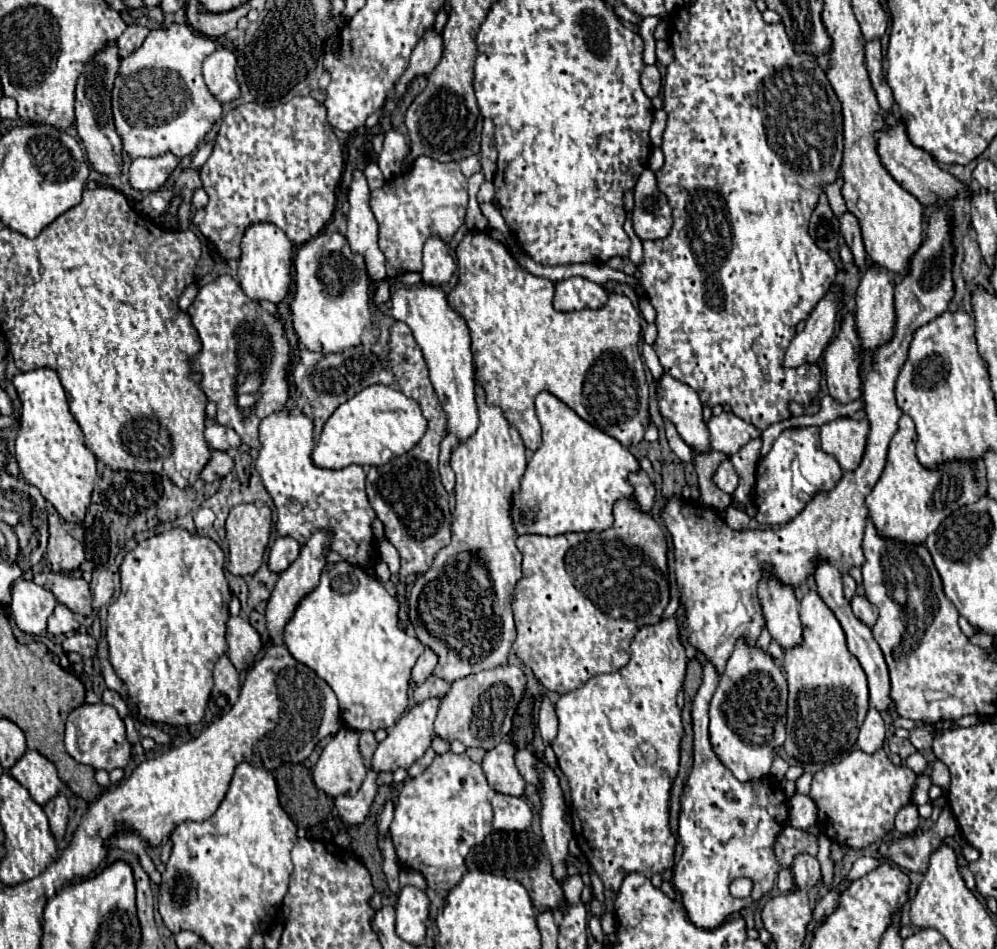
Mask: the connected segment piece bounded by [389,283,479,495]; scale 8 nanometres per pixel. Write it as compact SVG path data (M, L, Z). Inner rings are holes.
M421 283L417 287L405 287L395 291L391 297L389 315L397 321L403 321L413 331L413 337L427 361L429 377L435 387L435 393L449 415L449 421L447 421L449 431L441 443L439 473L441 473L443 487L447 489L449 495L453 495L455 477L449 467L451 449L459 441L471 437L479 425L477 405L475 405L475 371L473 371L473 357L471 357L469 327L465 327L465 319L461 319L461 315L457 315L457 311L449 307L449 299L443 287L433 283Z

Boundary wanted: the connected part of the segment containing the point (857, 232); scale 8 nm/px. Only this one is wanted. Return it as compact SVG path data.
M845 213L841 219L841 235L845 237L845 243L849 245L851 253L853 253L853 263L863 269L867 263L867 253L863 247L863 239L861 239L861 229L857 219L851 213Z

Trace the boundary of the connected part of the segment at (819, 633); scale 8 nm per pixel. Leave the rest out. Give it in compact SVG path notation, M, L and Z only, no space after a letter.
M817 591L803 595L799 617L803 623L803 641L787 649L783 657L789 683L787 739L783 747L801 763L825 763L851 751L857 741L859 727L869 707L867 677L857 657L847 649L841 623Z

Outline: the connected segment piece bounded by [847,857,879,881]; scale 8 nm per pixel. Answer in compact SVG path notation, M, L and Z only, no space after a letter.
M861 857L861 859L857 859L855 863L853 863L853 869L849 871L849 875L847 875L847 879L859 879L859 877L863 877L865 873L869 873L871 869L875 869L879 863L877 863L877 859L873 859L873 857Z

